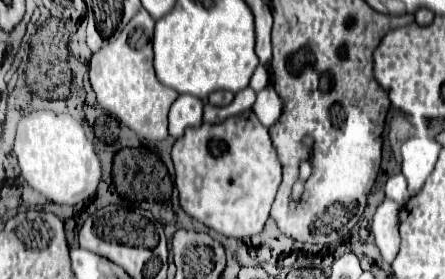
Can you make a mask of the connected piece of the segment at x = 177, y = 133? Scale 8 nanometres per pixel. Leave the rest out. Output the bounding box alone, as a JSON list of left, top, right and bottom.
[169,95,203,139]

